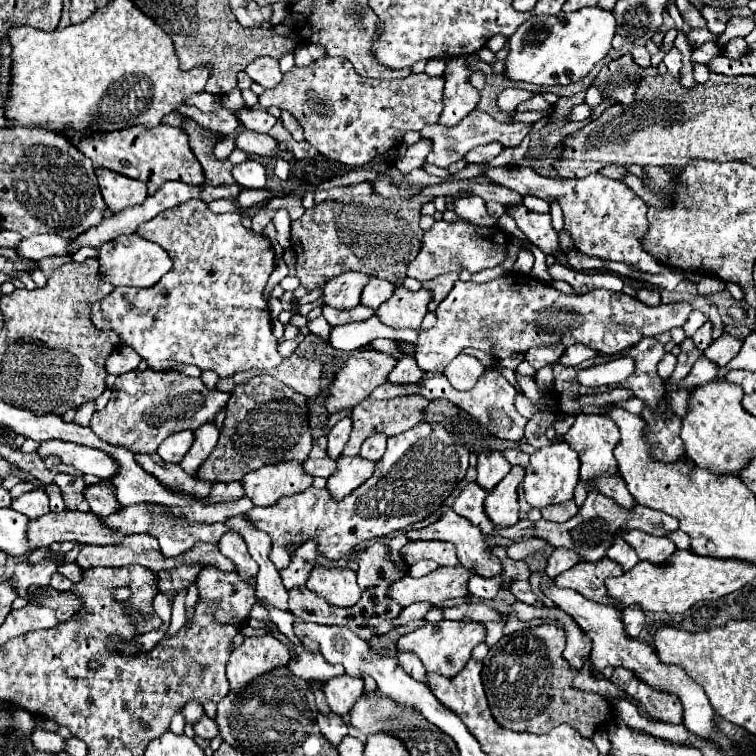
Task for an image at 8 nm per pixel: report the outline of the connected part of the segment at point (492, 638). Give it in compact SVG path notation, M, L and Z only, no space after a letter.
M498 619L498 621L484 621L484 629L486 629L486 643L492 647L494 643L498 643L502 639L502 629L504 629L506 619Z

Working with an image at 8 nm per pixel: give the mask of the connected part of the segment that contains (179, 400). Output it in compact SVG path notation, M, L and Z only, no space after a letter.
M130 371L116 379L108 405L92 415L90 429L94 425L94 433L100 439L104 439L106 443L124 445L132 453L156 453L158 443L162 443L168 435L184 429L194 431L200 425L214 421L216 413L226 405L228 397L228 393L210 391L200 379L186 377L178 371Z

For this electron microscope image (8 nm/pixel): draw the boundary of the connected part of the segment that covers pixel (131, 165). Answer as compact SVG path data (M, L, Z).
M158 125L150 131L146 127L130 127L126 131L112 131L102 135L74 135L72 141L82 153L92 159L96 169L102 167L130 179L144 181L148 187L148 195L154 195L166 181L182 181L188 185L204 183L204 173L188 145L188 135L176 127Z

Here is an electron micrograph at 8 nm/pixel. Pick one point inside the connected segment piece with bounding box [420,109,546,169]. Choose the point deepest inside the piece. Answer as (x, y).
(449, 144)

